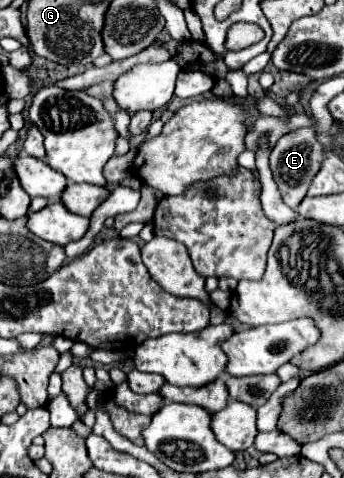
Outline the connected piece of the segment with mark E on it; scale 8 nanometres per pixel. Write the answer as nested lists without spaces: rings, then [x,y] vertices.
[[[307,127],[307,129],[297,129],[293,133],[287,133],[283,135],[273,151],[271,151],[271,171],[273,171],[273,177],[279,185],[279,191],[283,195],[283,201],[295,209],[301,199],[305,199],[307,195],[307,189],[313,181],[313,177],[317,175],[319,167],[321,167],[321,161],[323,161],[323,147],[321,143],[315,139],[315,133],[313,133],[313,127]]]

